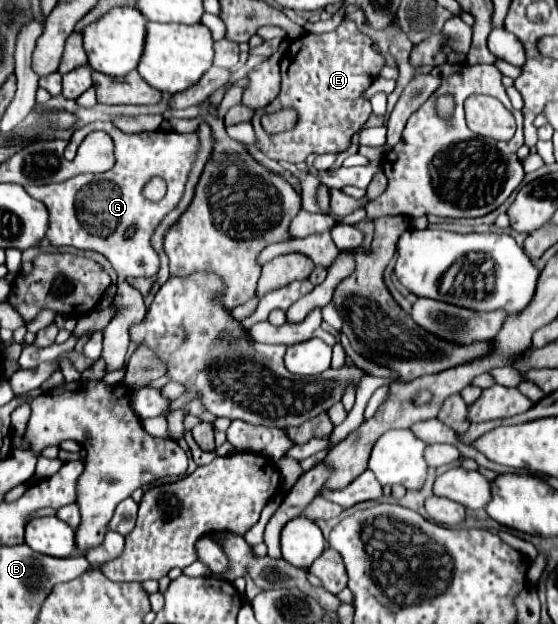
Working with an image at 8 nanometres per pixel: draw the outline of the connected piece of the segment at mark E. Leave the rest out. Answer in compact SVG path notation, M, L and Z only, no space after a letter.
M342 21L338 29L330 33L306 33L298 37L294 43L290 43L288 53L280 61L282 89L266 107L266 113L276 113L284 107L290 107L298 113L298 123L288 133L268 135L262 129L258 115L254 115L252 125L260 143L260 151L274 161L288 163L302 163L312 153L322 155L346 151L352 135L364 127L372 113L370 101L362 99L362 91L374 81L372 71L376 71L378 77L382 65L384 57L372 49L370 37L360 33L354 21Z

